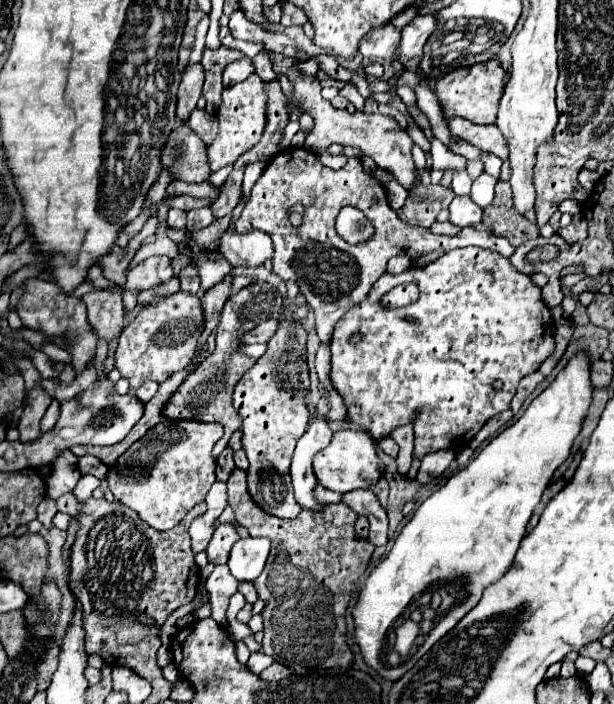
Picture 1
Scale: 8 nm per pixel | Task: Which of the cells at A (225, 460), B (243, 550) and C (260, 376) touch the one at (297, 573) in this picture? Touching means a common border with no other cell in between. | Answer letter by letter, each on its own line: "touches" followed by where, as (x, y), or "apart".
A: touches (230, 473)
B: touches (268, 553)
C: touches (262, 507)

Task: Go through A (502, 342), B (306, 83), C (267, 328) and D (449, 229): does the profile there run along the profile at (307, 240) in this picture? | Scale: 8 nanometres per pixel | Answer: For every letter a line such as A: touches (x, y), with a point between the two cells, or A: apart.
A: touches (352, 307)
B: touches (309, 150)
C: apart
D: touches (443, 234)

